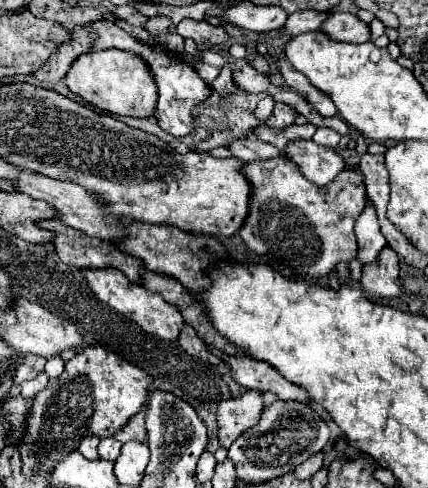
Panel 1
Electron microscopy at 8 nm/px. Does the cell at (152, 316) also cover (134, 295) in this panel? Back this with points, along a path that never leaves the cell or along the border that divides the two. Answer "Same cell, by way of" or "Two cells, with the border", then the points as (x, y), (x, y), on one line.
Same cell, by way of (143, 305)

